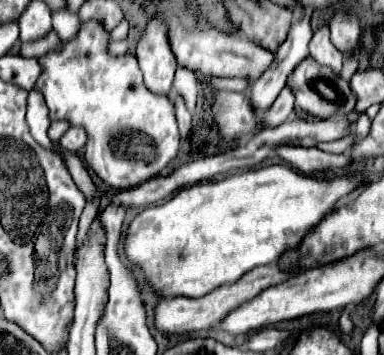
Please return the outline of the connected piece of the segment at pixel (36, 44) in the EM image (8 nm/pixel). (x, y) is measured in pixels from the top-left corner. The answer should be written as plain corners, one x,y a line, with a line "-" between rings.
51,31
49,35
45,35
45,37
37,39
37,41
23,43
23,45
21,45
21,55
23,55
23,57
43,57
43,55
47,55
49,51
59,49
61,43
63,43
63,41
59,39
59,35
57,35
55,31

